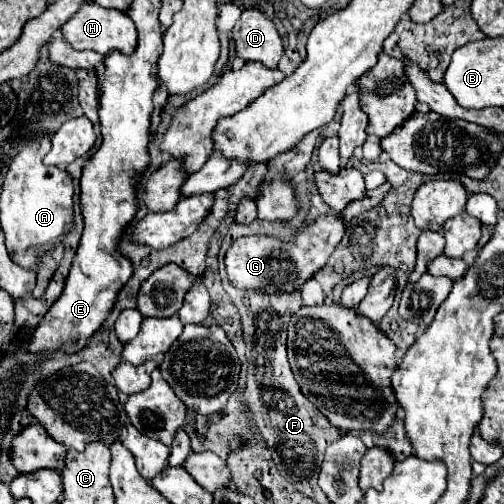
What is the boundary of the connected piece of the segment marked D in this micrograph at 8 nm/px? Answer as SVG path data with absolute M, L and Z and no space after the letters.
M257 6L245 8L233 28L233 42L237 56L245 62L263 62L275 68L283 56L283 42L275 22Z

